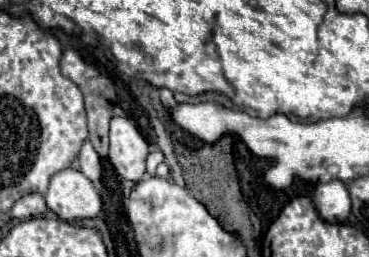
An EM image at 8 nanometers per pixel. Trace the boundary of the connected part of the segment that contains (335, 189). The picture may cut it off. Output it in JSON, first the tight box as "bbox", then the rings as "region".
{"bbox":[313,180,351,222],"region":[[[341,180],[319,184],[313,194],[313,204],[325,222],[343,222],[351,214],[351,198]]]}

